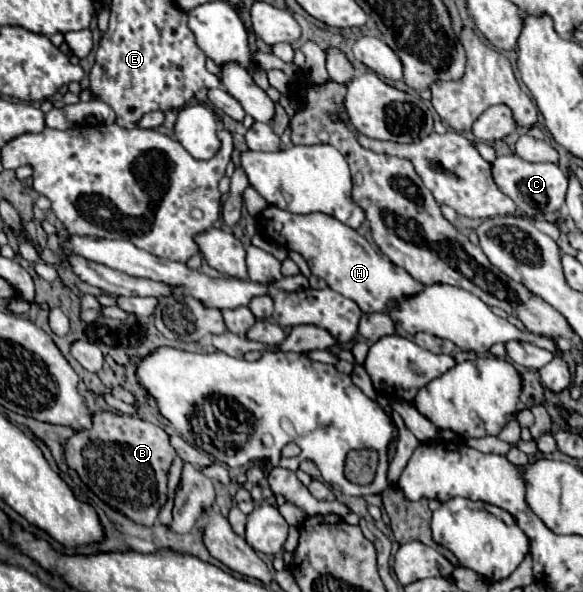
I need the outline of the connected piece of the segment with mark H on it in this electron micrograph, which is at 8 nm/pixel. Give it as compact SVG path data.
M268 206L258 216L260 228L268 238L276 244L284 244L290 250L296 250L304 256L310 270L324 278L326 284L340 292L342 296L354 300L362 312L392 312L400 298L412 298L416 292L422 292L424 286L418 280L412 280L404 268L394 266L384 254L376 252L366 238L362 238L356 230L344 226L332 216L326 214L292 214L280 210L276 206Z

